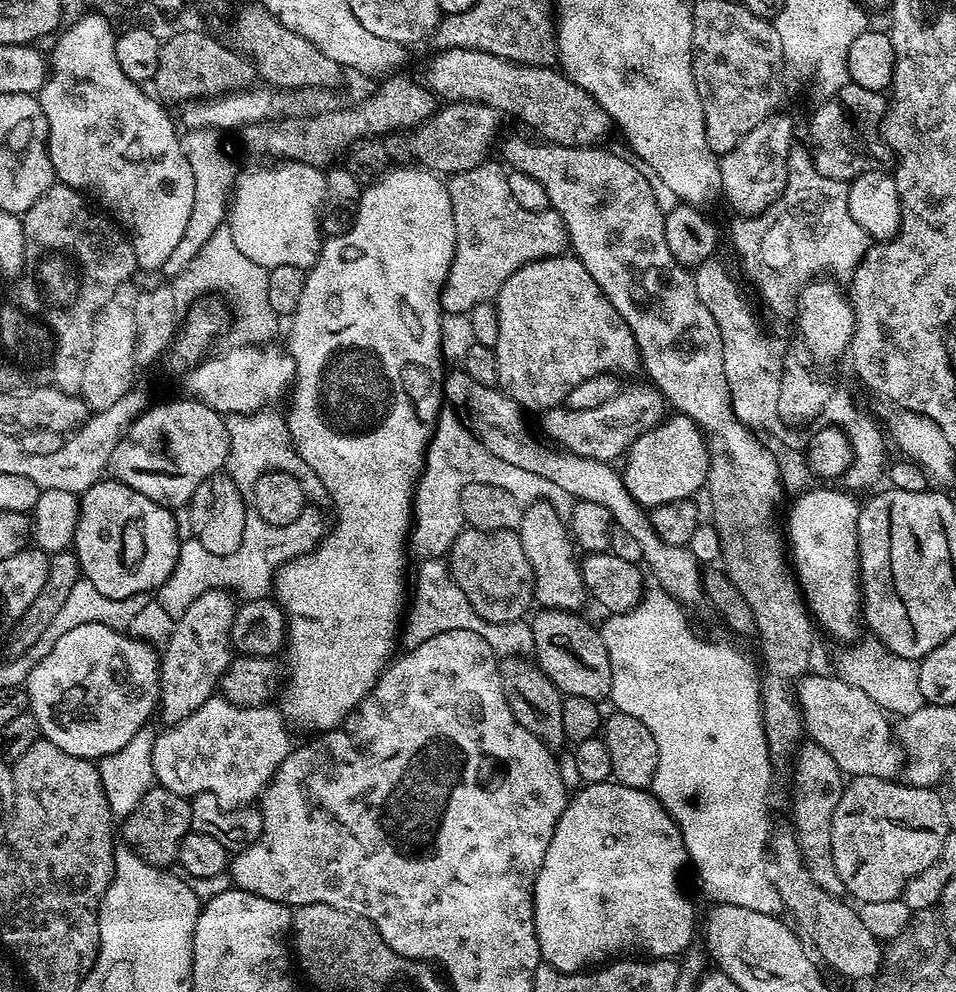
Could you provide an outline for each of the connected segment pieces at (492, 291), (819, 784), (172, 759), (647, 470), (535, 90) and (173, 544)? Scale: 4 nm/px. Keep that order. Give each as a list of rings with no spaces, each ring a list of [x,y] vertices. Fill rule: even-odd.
[[[494,160],[484,161],[472,170],[455,173],[447,183],[456,228],[455,254],[440,293],[441,309],[447,315],[450,313],[464,316],[480,304],[493,301],[505,284],[506,278],[510,278],[515,270],[532,261],[563,255],[569,245],[568,231],[561,215],[551,208],[530,211],[519,206],[510,192],[505,169],[498,162],[497,164]]]
[[[811,742],[799,745],[794,763],[796,763],[796,773],[793,774],[792,780],[796,783],[796,789],[792,792],[793,826],[791,827],[794,829],[804,865],[814,886],[818,886],[830,896],[843,897],[844,883],[842,878],[838,878],[838,866],[834,866],[834,846],[830,842],[830,830],[834,810],[838,806],[838,798],[844,792],[845,773],[840,771],[838,762],[834,762],[834,758],[830,758],[830,754],[822,750],[822,746]]]
[[[213,698],[198,706],[184,721],[165,727],[165,732],[161,731],[157,735],[152,746],[152,775],[155,783],[165,792],[185,798],[200,798],[196,796],[209,792],[224,808],[240,808],[251,800],[253,803],[294,748],[294,742],[288,737],[289,725],[285,717],[275,707],[270,707],[240,708],[229,700]]]
[[[673,413],[639,436],[628,448],[622,467],[627,492],[645,508],[662,506],[690,497],[705,487],[710,453],[707,437],[696,421]]]
[[[445,48],[428,64],[427,87],[441,101],[489,104],[512,116],[516,112],[516,88],[524,88],[524,120],[537,132],[537,137],[571,148],[589,143],[588,123],[605,119],[604,111],[590,94],[577,90],[573,80],[552,66],[515,64],[501,56],[469,48]],[[560,92],[564,92],[560,96]],[[561,111],[561,112],[560,112]]]
[[[105,478],[97,482],[94,486],[90,486],[90,490],[86,490],[79,497],[78,501],[80,505],[80,517],[78,518],[76,529],[74,530],[72,548],[80,563],[80,571],[83,579],[93,583],[95,589],[97,589],[100,594],[106,595],[108,598],[112,599],[128,598],[130,595],[136,595],[139,592],[148,594],[167,582],[167,579],[170,578],[172,571],[175,568],[176,560],[179,558],[182,541],[181,534],[179,535],[176,533],[176,531],[178,531],[178,525],[173,509],[162,507],[158,502],[146,498],[146,494],[138,494],[138,490],[130,490],[130,486],[120,483],[120,481],[115,478]]]

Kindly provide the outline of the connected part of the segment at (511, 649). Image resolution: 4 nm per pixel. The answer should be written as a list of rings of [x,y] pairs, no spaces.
[[[443,559],[420,560],[418,566],[420,566],[420,569],[416,572],[416,585],[413,588],[411,585],[410,599],[406,604],[406,619],[402,624],[402,644],[405,649],[414,649],[422,642],[426,642],[438,634],[446,634],[450,630],[470,630],[474,634],[478,634],[478,638],[486,638],[486,642],[496,652],[497,657],[516,656],[512,658],[524,658],[527,657],[524,656],[527,652],[529,655],[533,651],[534,638],[532,637],[531,623],[491,624],[490,622],[486,622],[486,618],[482,618],[474,610],[474,606],[470,606],[466,594],[462,594],[462,590],[458,590],[452,573]]]

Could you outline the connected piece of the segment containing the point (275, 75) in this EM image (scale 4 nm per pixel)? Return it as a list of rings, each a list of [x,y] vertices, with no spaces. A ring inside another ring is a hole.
[[[259,6],[253,8],[244,8],[236,16],[236,36],[240,39],[239,47],[245,56],[252,61],[256,67],[256,75],[265,85],[274,89],[296,89],[296,88],[324,88],[336,90],[346,76],[346,69],[334,58],[322,54],[318,46],[314,46],[309,40],[306,40],[294,34],[292,30],[286,30],[284,26],[266,9]]]

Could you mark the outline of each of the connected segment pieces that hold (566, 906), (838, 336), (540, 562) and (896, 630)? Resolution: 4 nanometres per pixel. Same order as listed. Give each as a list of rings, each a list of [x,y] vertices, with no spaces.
[[[593,784],[579,789],[581,792],[571,797],[570,803],[558,818],[558,826],[554,830],[554,838],[550,838],[550,846],[546,846],[546,858],[536,875],[536,885],[532,887],[532,909],[534,910],[534,926],[540,947],[540,958],[545,964],[557,968],[560,972],[582,972],[617,958],[647,958],[650,960],[667,960],[676,958],[679,952],[684,952],[692,944],[692,935],[697,935],[696,912],[692,904],[676,889],[678,877],[672,873],[672,868],[680,868],[676,860],[682,855],[682,845],[679,835],[666,830],[664,823],[653,811],[660,804],[659,800],[644,800],[644,792],[636,796],[636,788],[629,792],[622,790],[621,784]]]
[[[820,278],[803,285],[797,300],[796,319],[800,336],[796,351],[800,354],[814,354],[814,365],[820,369],[834,364],[841,355],[849,351],[850,342],[855,330],[855,316],[852,303],[845,291],[830,281],[830,278]]]
[[[545,500],[529,503],[524,510],[524,517],[518,529],[522,550],[530,558],[532,573],[536,579],[534,600],[541,609],[557,612],[576,612],[586,601],[584,579],[580,573],[578,560],[572,557],[574,541],[564,523],[554,512],[552,505]]]
[[[883,490],[876,492],[873,500],[863,501],[860,509],[860,562],[862,565],[862,616],[872,627],[871,635],[876,637],[881,644],[889,649],[894,655],[900,656],[904,652],[910,652],[914,648],[912,644],[912,630],[910,624],[902,612],[900,606],[894,606],[894,594],[888,586],[888,514],[890,514],[890,496]]]

